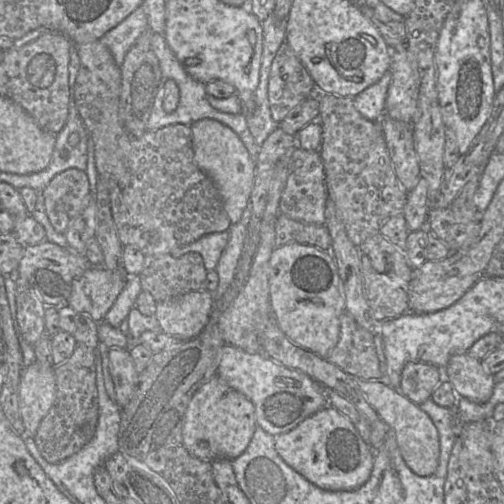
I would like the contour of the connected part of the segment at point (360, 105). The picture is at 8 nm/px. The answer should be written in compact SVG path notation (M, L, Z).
M389 68L376 83L353 98L354 107L367 120L377 122L384 116L391 79L392 74Z

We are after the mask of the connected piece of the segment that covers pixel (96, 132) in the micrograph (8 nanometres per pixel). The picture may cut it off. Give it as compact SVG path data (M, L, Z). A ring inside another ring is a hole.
M99 40L91 43L76 45L80 58L80 69L76 78L74 87L75 103L79 115L91 137L94 146L94 160L99 180L105 182L109 189L112 217L116 225L120 242L123 246L132 245L138 248L146 257L159 254L170 254L175 248L190 244L202 236L229 230L232 223L224 208L222 197L212 179L196 164L194 160L194 151L192 143L192 131L189 125L173 124L162 127L156 131L146 131L141 137L133 138L125 130L119 117L120 89L121 89L121 69L111 54L110 50Z

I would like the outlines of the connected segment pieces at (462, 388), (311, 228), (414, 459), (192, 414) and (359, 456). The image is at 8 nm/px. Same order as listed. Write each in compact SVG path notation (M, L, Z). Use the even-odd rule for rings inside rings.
M467 353L455 354L449 358L445 371L454 392L460 398L477 404L490 400L495 382L480 360Z
M278 214L275 220L276 246L293 242L312 245L322 250L330 250L332 246L332 238L325 224L302 223Z
M356 379L356 382L367 403L395 433L397 446L403 460L416 475L427 477L432 475L438 466L440 446L437 429L430 417L419 406L410 401L400 391L396 391L384 382Z
M215 375L191 398L185 414L182 439L187 451L198 459L232 461L246 450L257 427L253 403Z
M330 406L309 416L292 430L275 436L275 450L288 466L326 491L353 491L361 487L371 475L375 454L363 441L354 425Z

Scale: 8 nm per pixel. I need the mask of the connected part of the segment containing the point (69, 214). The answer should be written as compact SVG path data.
M67 169L57 174L41 191L48 219L58 233L65 234L71 222L92 198L85 171Z

